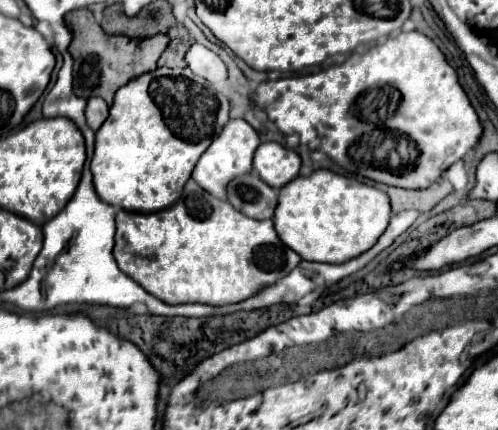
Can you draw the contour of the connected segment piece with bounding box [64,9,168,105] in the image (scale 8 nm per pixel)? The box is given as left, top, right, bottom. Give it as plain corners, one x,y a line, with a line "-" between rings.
90,9
68,13
64,17
64,23
72,33
72,43
68,51
74,57
74,93
84,99
102,97
104,101
108,101
108,105
112,103
112,97
118,87
128,83
132,77
154,71
158,57
168,45
168,37
164,33
140,41
128,39
124,35
106,35
96,23

